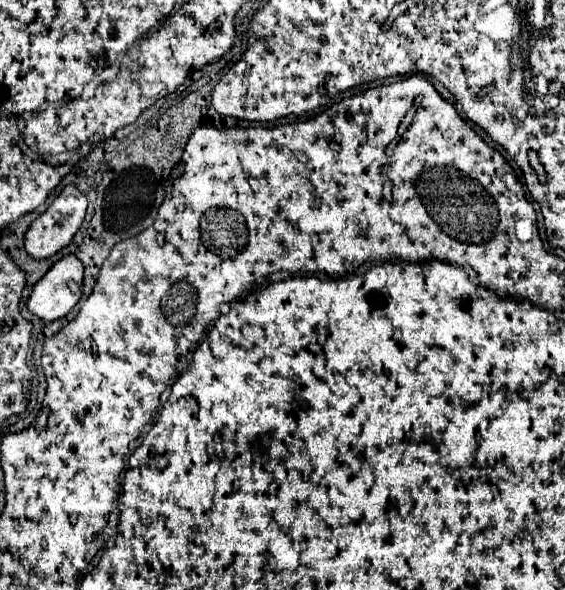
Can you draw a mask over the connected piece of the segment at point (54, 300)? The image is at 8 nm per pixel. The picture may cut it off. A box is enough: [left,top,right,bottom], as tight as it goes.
[27,254,83,322]

